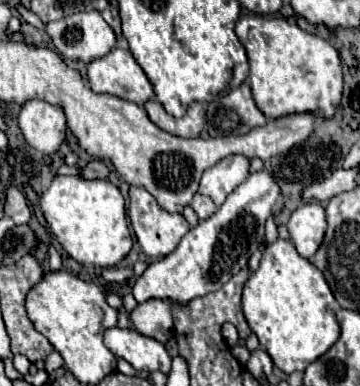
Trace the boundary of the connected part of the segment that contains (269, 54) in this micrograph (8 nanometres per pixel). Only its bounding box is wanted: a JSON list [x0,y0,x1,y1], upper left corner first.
[236,16,344,120]

